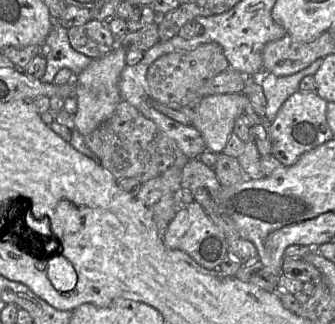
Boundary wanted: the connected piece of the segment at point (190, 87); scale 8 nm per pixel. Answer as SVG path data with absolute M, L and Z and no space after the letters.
M214 42L199 45L193 50L180 50L163 55L147 71L151 99L169 107L195 107L202 99L199 98L201 86L229 67L222 47Z

